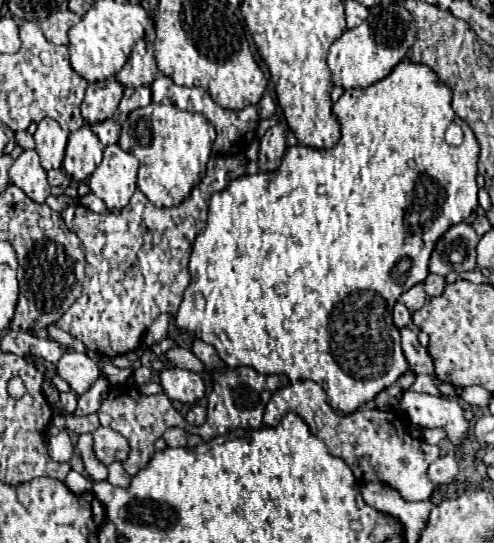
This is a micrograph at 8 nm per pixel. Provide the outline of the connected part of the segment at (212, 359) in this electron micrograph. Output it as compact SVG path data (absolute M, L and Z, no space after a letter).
M199 339L193 341L193 355L207 367L207 369L219 369L213 371L213 391L209 395L207 405L207 421L199 427L199 435L203 441L209 441L213 437L225 435L237 427L243 429L259 429L263 427L263 411L271 397L271 391L267 389L267 377L257 373L253 367L227 367L223 361L219 361L219 355L215 349Z

